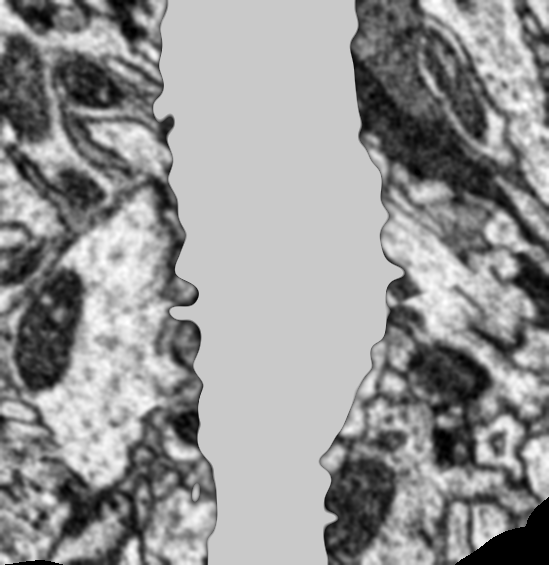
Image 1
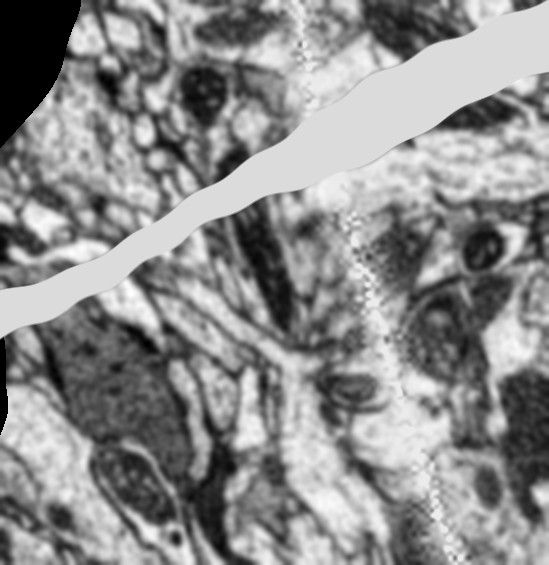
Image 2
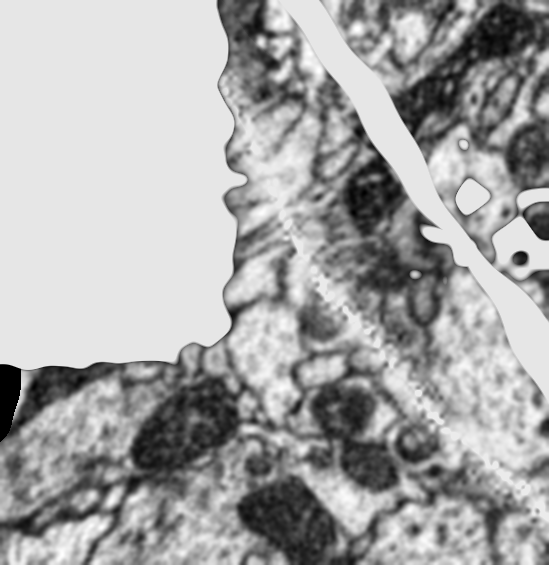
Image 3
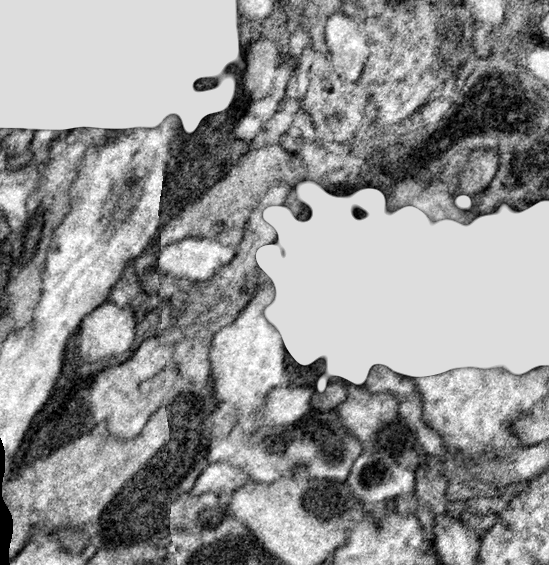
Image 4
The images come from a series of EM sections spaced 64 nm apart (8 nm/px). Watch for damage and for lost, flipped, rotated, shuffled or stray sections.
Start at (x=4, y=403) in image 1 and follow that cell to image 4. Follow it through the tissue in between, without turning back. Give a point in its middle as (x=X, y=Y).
(x=525, y=464)

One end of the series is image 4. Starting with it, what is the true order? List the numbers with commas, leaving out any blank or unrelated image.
4, 3, 2, 1

